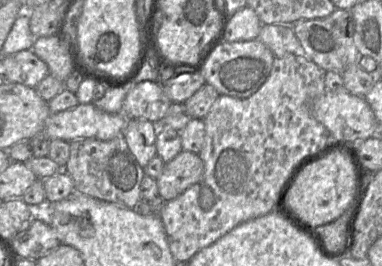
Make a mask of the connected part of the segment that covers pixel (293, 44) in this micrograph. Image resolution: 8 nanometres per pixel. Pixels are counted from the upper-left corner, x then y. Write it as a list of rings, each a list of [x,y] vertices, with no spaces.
[[[263,24],[256,39],[264,43],[275,57],[287,54],[304,55],[292,25]]]

